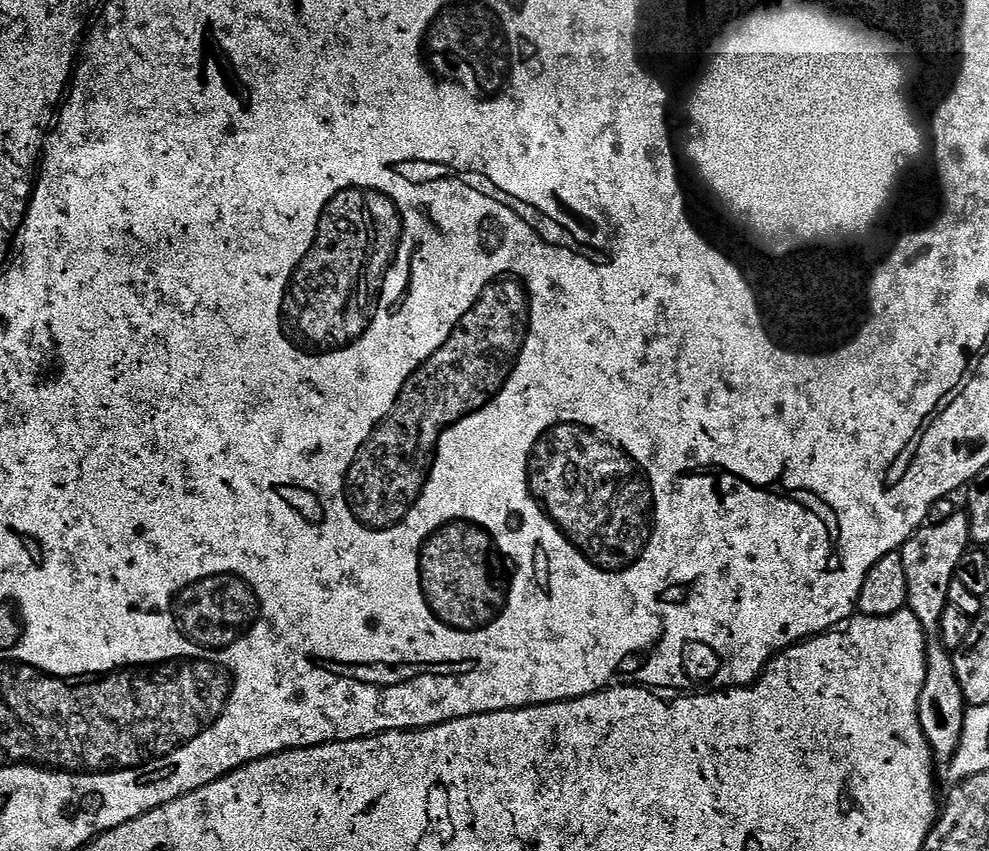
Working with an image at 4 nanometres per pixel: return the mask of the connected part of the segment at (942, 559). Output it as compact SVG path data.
M956 511L952 518L947 519L941 525L921 526L904 544L900 557L906 566L906 580L908 582L908 607L907 611L918 618L922 626L925 637L928 640L928 677L924 683L922 694L918 698L918 718L922 726L922 734L928 740L928 745L932 747L932 754L937 765L951 765L954 754L962 742L964 733L964 719L969 710L969 705L964 700L962 686L958 682L958 674L954 674L953 653L944 648L943 642L936 637L940 635L940 623L942 622L943 611L949 606L948 595L950 594L950 584L956 578L956 571L962 562L964 553L969 551L970 541L970 520L963 511Z

